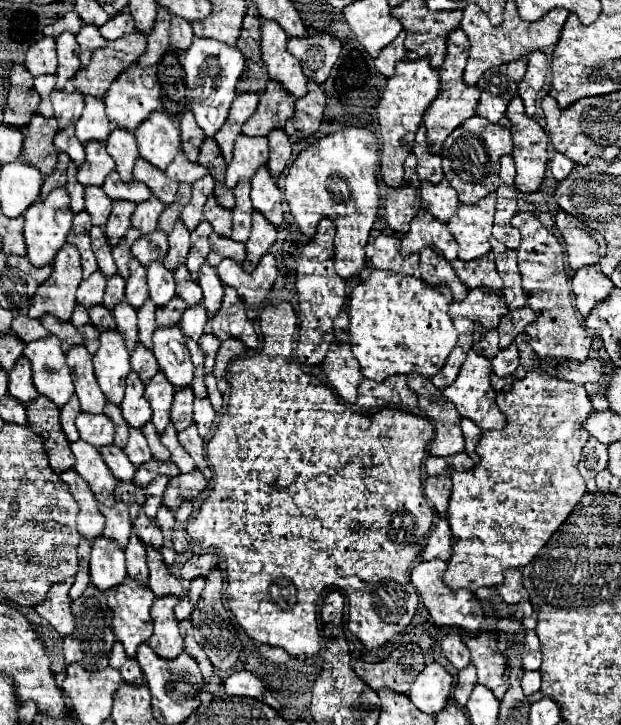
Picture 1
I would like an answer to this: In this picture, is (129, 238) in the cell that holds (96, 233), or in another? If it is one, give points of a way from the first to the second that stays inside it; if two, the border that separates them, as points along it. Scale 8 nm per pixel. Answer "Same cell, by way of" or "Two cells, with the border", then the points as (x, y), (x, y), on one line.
Two cells, with the border (112, 248), (112, 255), (117, 267), (117, 274)

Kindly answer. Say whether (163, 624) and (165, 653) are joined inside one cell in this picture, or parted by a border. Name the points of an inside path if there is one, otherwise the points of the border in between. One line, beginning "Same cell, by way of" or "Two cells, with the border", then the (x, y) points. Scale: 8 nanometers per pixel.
Same cell, by way of (170, 639)

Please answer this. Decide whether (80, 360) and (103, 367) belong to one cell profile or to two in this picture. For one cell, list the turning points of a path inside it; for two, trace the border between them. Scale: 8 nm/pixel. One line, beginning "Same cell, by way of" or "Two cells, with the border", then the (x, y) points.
Two cells, with the border (93, 356), (92, 363), (94, 368), (94, 375), (96, 376), (97, 384), (99, 385), (101, 392), (104, 393), (105, 400), (107, 400), (108, 403)

